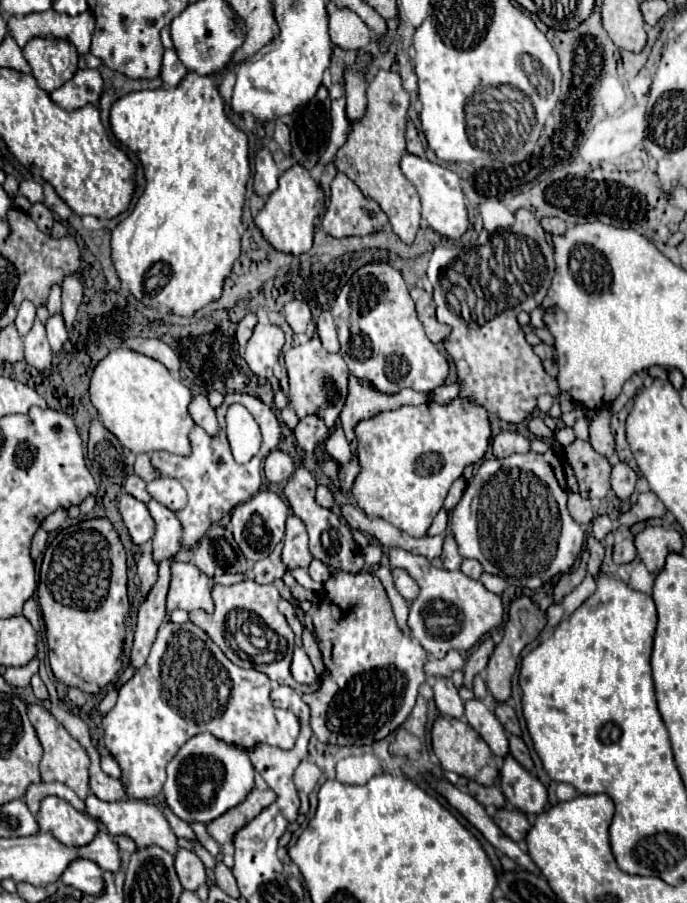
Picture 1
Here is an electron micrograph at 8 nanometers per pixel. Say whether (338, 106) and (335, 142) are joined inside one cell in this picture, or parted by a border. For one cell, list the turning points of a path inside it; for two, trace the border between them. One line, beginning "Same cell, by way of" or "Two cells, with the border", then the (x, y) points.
Same cell, by way of (340, 124)

